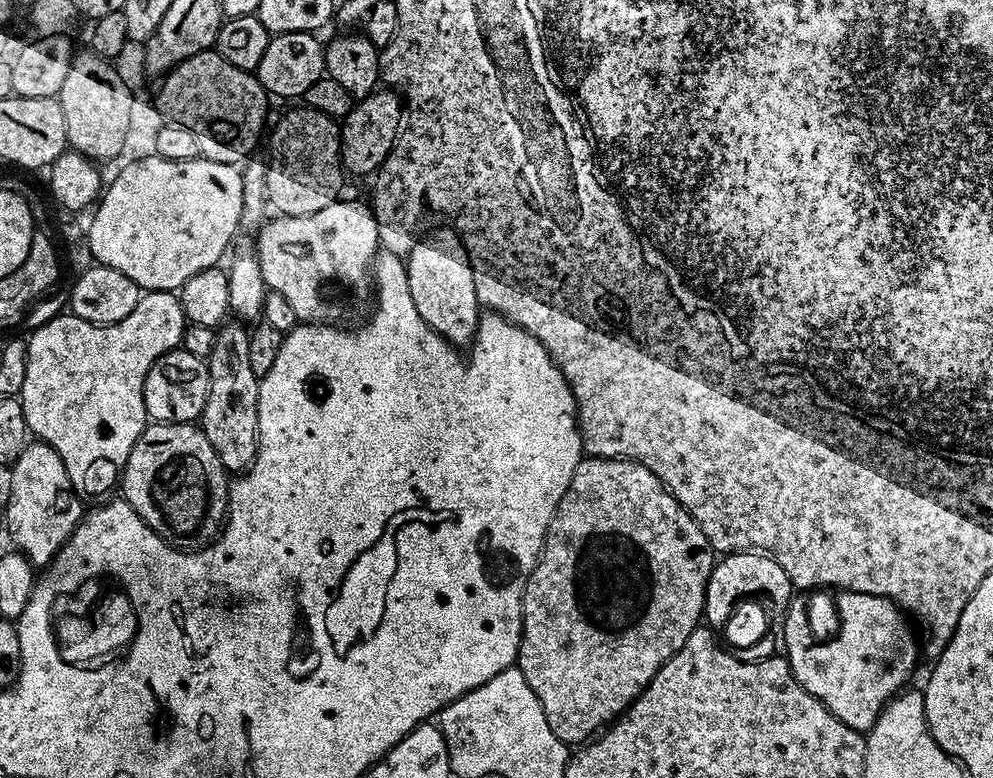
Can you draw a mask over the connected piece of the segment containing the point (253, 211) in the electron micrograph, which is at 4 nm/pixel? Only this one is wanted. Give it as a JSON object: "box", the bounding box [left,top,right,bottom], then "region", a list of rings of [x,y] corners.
{"box":[226,159,270,322],"region":[[[249,159],[242,168],[244,185],[242,186],[242,218],[240,219],[239,231],[241,233],[245,232],[248,236],[240,234],[235,237],[234,247],[230,252],[232,265],[227,265],[226,268],[228,281],[230,282],[230,302],[228,306],[231,315],[241,322],[256,322],[261,319],[264,310],[264,293],[266,291],[264,279],[262,278],[262,266],[258,266],[256,245],[253,237],[255,237],[270,216],[268,191],[266,190],[266,170],[268,165],[263,159],[256,159]]]}

